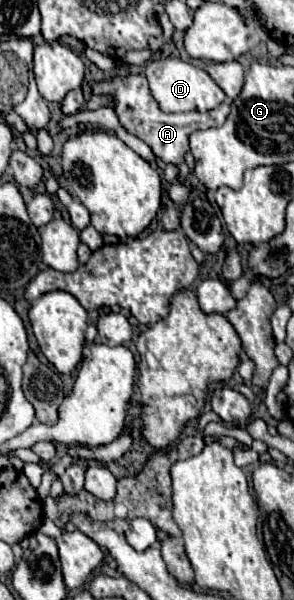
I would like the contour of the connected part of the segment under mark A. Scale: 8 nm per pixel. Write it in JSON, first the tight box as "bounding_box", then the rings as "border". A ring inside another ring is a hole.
{"bounding_box":[93,74,231,164],"border":[[[131,74],[127,78],[109,78],[101,80],[93,86],[93,94],[113,94],[115,96],[115,114],[121,122],[121,126],[141,138],[153,152],[167,164],[181,164],[185,160],[185,152],[189,150],[189,134],[196,130],[205,130],[211,127],[220,127],[229,112],[231,112],[231,100],[225,100],[215,110],[204,113],[189,111],[186,113],[165,113],[157,106],[155,98],[151,96],[149,84],[145,76]]]}

